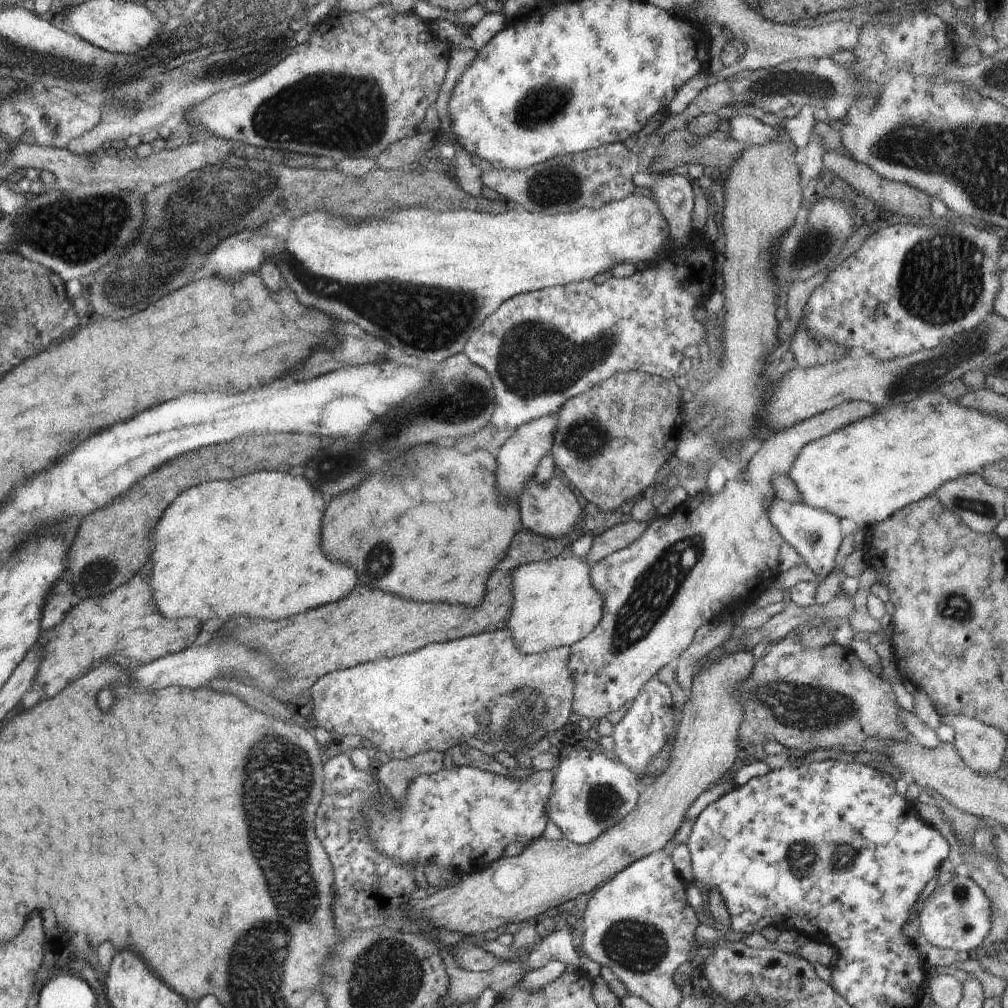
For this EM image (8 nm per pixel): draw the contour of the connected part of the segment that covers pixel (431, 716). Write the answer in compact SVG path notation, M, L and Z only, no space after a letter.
M508 629L430 643L411 653L379 658L349 669L332 671L319 678L311 688L310 698L314 708L308 719L313 715L316 727L326 728L338 736L360 734L367 746L380 749L391 759L410 758L429 750L444 753L460 743L466 743L487 755L506 751L514 756L516 752L527 749L534 752L537 743L548 732L560 730L572 714L574 683L567 665L569 654L570 647L533 655L522 654L514 646Z

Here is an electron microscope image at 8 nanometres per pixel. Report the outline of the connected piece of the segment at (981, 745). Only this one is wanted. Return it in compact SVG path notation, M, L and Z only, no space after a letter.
M946 715L940 721L955 730L953 745L972 770L997 774L1007 747L1007 735L970 715Z

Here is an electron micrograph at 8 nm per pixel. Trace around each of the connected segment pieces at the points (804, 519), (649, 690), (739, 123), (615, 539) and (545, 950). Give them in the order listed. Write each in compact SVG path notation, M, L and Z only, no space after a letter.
M776 496L770 501L767 513L783 540L796 550L818 578L826 578L836 568L835 558L844 538L837 516L825 510L809 507L802 502L791 503Z
M658 678L650 679L633 700L632 708L614 725L614 747L611 756L626 765L638 778L647 780L652 757L658 755L668 740L666 726L675 726L679 710L675 706L670 689Z
M737 115L729 120L729 124L727 135L743 145L761 145L778 138L778 128L772 128L750 115Z
M656 512L651 514L651 517L647 521L630 521L622 523L602 534L597 534L593 538L591 549L589 550L589 556L593 561L601 561L609 554L616 552L617 550L626 548L631 545L649 526L650 523L658 516Z
M561 922L552 934L541 938L540 946L530 951L523 963L528 972L541 969L552 961L563 962L566 966L579 964L579 955L572 942L572 932Z

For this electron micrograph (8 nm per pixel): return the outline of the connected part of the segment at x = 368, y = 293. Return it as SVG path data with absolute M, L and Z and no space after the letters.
M632 193L630 196L619 201L606 204L606 206L598 209L590 207L582 207L575 211L567 213L558 213L557 215L547 215L544 213L533 213L526 210L514 210L499 215L483 213L473 210L459 210L435 212L428 209L403 208L396 211L388 211L382 219L364 220L362 223L350 223L344 219L340 219L330 213L316 211L313 213L301 214L293 217L289 213L282 213L268 222L264 228L252 230L242 230L236 236L230 236L226 240L222 240L216 248L211 249L207 256L207 264L214 264L214 270L218 276L226 278L226 280L236 280L244 273L258 273L262 262L266 259L272 259L281 272L282 278L292 292L296 294L296 298L304 304L304 306L314 306L318 310L322 310L324 314L330 314L336 320L342 320L344 324L354 322L358 324L362 330L366 330L366 334L372 334L378 339L384 340L390 346L396 346L400 350L404 350L410 356L416 356L418 360L429 360L433 365L443 363L447 358L454 356L456 353L462 353L468 337L490 316L494 314L498 307L508 299L514 298L520 293L542 290L546 287L555 287L556 285L567 285L578 281L589 281L600 272L612 270L615 266L622 263L637 264L637 262L651 262L665 252L665 248L669 244L669 226L666 218L663 217L658 203L651 197Z

